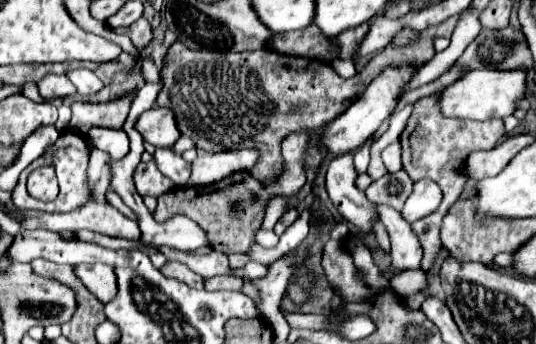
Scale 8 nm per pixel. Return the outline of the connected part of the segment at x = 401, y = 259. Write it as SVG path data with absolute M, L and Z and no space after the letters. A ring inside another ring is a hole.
M374 205L374 209L380 221L386 225L392 243L390 265L399 269L420 269L422 249L412 227L402 219L402 215L396 209L390 209L390 205Z

